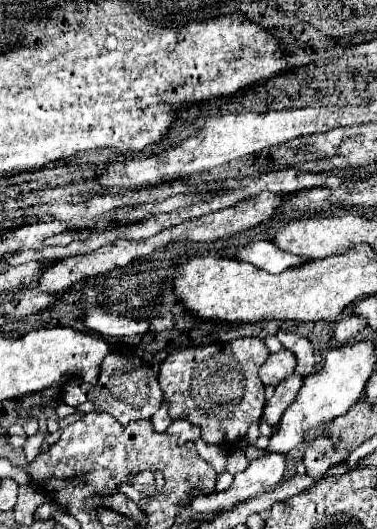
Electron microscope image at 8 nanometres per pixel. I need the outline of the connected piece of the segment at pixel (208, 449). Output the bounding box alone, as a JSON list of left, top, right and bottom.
[195,439,227,473]

